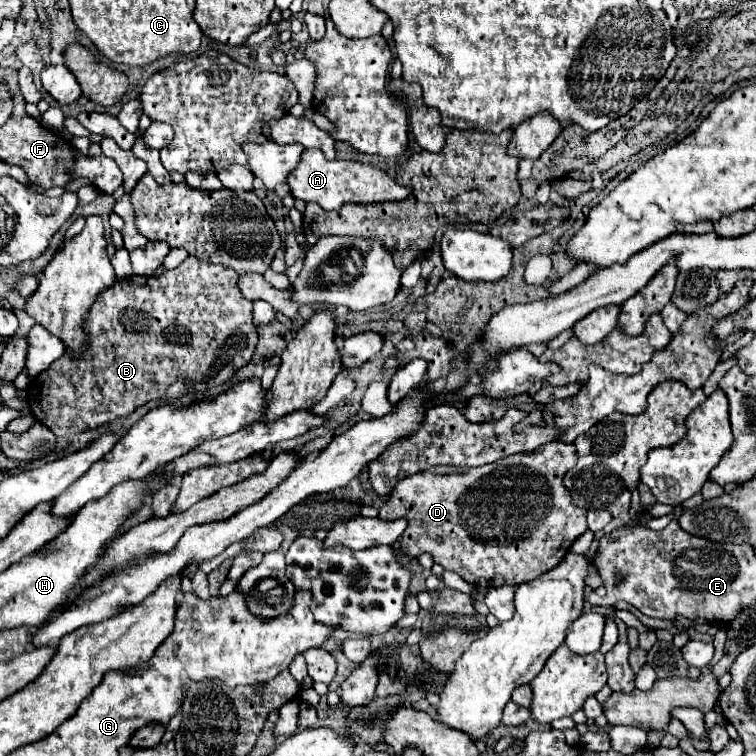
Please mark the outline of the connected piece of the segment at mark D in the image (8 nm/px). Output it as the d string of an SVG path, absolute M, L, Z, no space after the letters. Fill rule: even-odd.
M557 440L541 446L541 450L535 450L533 454L513 454L481 468L429 468L397 482L379 516L383 520L405 518L409 522L405 534L393 544L397 552L403 550L409 558L429 552L437 564L459 574L477 588L519 586L555 568L569 552L571 544L587 532L587 510L575 506L569 490L563 486L563 476L575 462L575 446Z

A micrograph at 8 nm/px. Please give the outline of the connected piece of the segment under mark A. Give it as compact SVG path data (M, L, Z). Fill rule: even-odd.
M305 150L301 156L301 166L289 174L289 188L295 198L305 202L317 202L325 210L337 210L341 204L371 204L371 202L387 202L387 200L403 200L411 194L409 186L397 184L383 170L351 160L333 160L329 162L321 150Z

